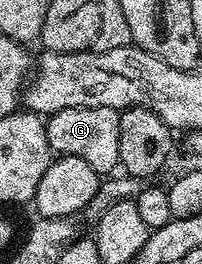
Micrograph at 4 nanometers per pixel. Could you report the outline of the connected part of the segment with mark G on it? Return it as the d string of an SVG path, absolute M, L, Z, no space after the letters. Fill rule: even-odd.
M64 107L64 111L49 114L45 122L51 154L84 159L84 163L88 163L88 167L92 167L92 171L96 171L99 175L113 174L119 168L121 118L121 112L112 107Z

